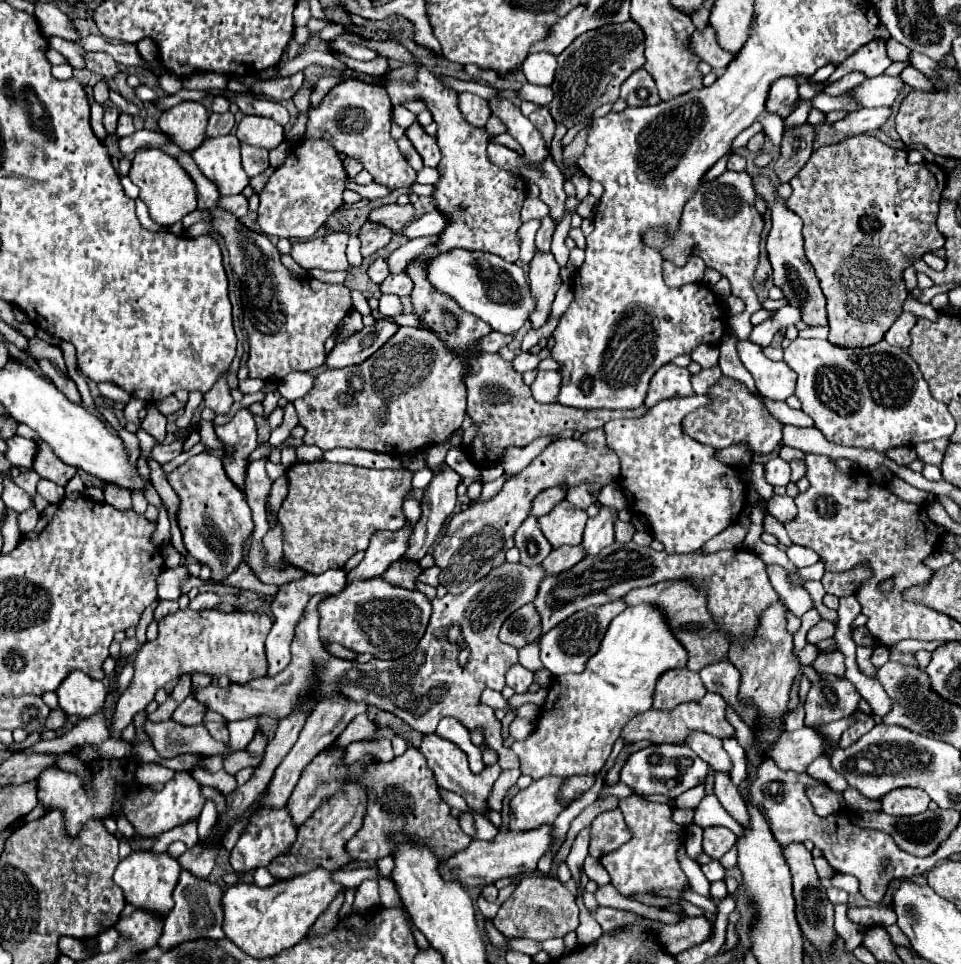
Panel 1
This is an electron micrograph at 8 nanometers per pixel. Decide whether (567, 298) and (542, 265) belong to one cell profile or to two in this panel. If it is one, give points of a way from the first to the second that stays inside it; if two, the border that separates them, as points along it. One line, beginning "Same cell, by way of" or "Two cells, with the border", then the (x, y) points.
Two cells, with the border (549, 318), (549, 313), (551, 311), (555, 295), (557, 291), (560, 289), (560, 287), (563, 285), (563, 282)

